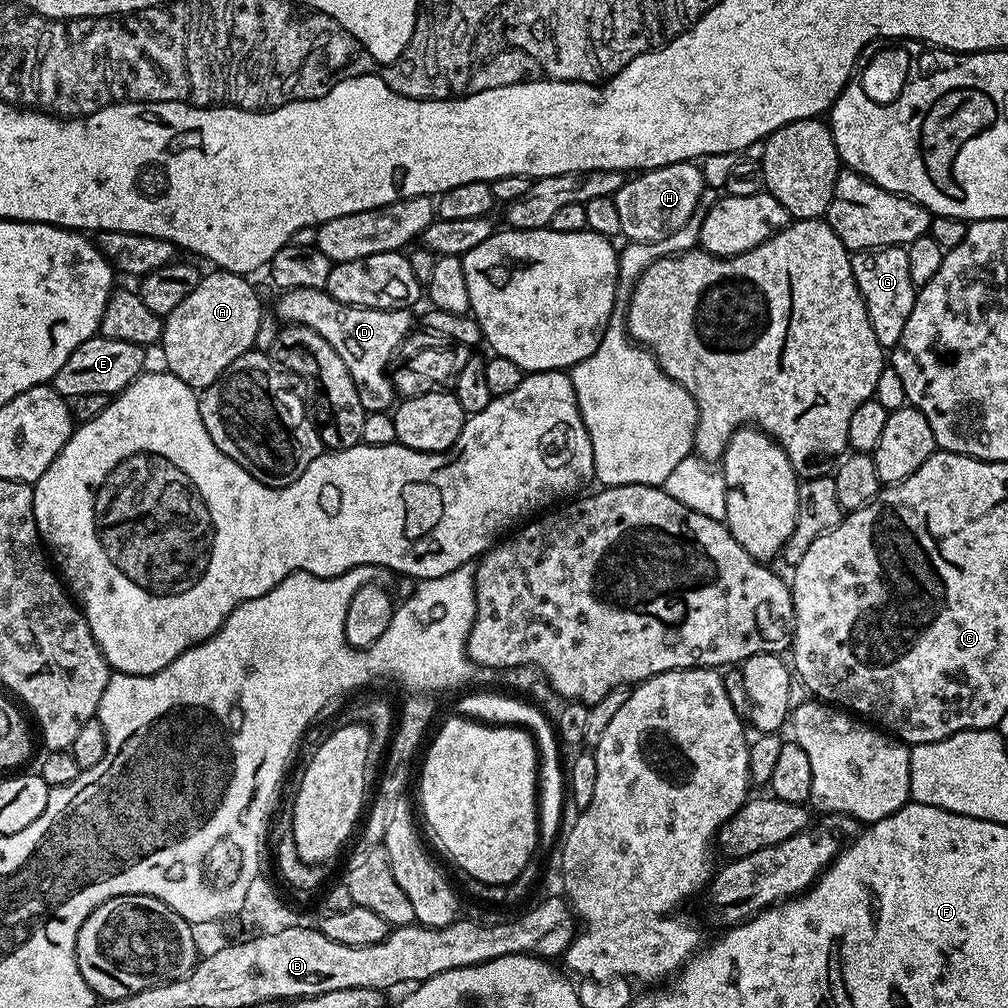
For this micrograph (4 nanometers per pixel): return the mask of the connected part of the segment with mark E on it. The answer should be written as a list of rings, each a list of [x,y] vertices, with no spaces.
[[[97,334],[91,340],[82,342],[82,346],[78,346],[78,350],[62,362],[58,374],[50,381],[51,387],[65,398],[86,394],[119,394],[145,371],[144,352],[145,349],[139,344],[111,340]]]

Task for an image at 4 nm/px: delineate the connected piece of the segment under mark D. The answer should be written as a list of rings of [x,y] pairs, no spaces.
[[[289,288],[279,295],[276,300],[276,316],[280,322],[310,326],[310,330],[322,334],[322,338],[326,338],[326,342],[330,342],[330,346],[338,350],[338,358],[346,362],[346,370],[350,370],[357,386],[365,389],[368,387],[384,400],[393,399],[394,389],[390,379],[392,355],[399,350],[400,343],[407,338],[408,331],[412,328],[411,311],[387,312],[346,306],[322,288]]]

